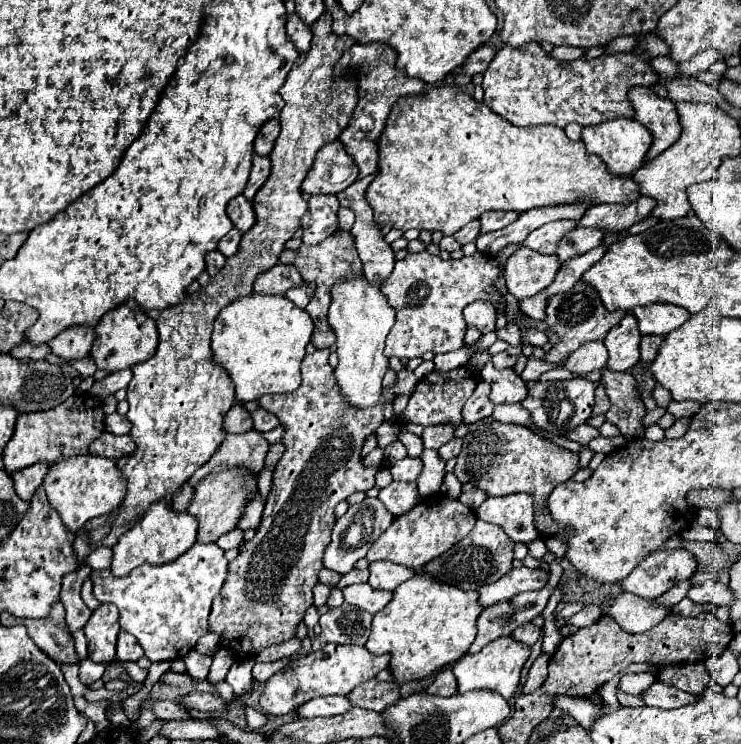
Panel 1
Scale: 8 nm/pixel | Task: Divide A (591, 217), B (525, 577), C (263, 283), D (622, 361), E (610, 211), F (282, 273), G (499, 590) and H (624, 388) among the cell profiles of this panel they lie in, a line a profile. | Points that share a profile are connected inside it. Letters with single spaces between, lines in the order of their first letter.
A E
B G
C F
D
H

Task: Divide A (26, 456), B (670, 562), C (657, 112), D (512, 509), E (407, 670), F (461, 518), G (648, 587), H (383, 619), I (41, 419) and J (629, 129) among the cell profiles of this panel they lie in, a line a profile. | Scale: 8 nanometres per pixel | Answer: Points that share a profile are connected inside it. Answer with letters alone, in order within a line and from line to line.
A I
B G
C
D
E H
F
J

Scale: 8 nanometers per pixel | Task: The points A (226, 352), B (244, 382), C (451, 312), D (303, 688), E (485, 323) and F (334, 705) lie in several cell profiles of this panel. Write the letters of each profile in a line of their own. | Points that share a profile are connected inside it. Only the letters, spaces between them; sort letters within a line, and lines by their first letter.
A B
C
D
E
F

